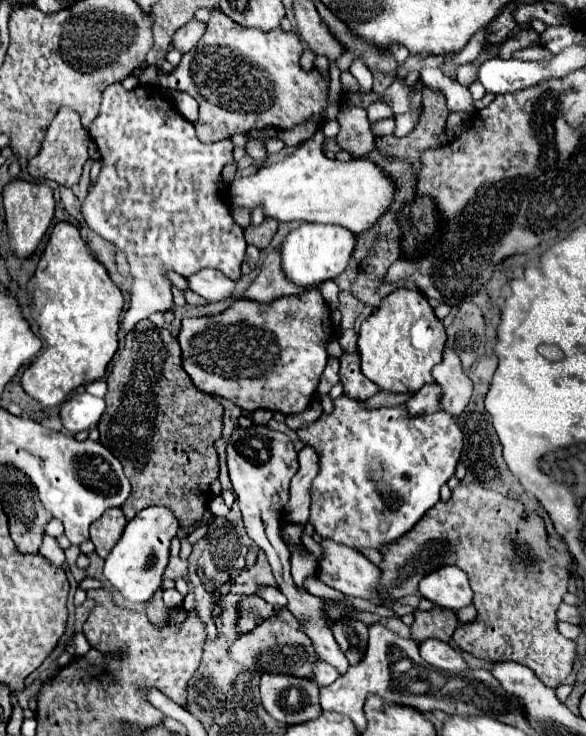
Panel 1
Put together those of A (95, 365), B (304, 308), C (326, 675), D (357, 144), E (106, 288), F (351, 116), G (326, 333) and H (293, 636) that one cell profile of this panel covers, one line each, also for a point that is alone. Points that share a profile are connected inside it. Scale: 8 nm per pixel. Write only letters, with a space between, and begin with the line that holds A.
A E
B G
C
D F
H

